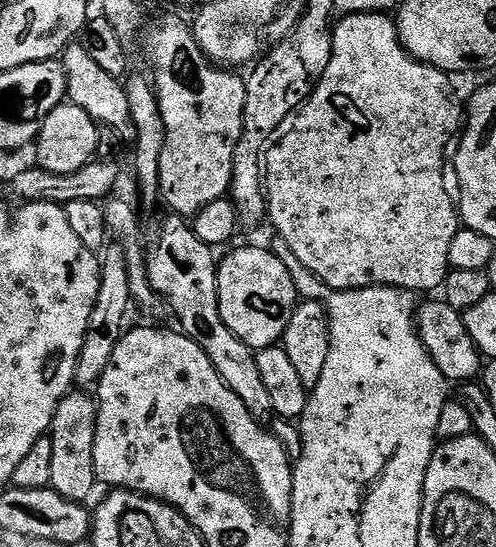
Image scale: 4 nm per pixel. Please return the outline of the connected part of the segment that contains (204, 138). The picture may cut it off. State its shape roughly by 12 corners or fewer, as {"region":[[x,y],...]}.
{"region":[[195,31],[147,34],[165,124],[159,193],[228,197],[247,83]]}

